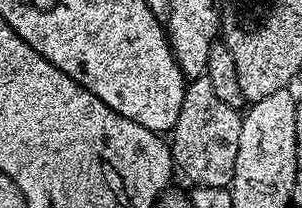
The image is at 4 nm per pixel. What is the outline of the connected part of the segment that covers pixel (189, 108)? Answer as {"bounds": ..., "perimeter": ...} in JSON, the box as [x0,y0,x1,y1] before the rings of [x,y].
{"bounds":[169,76,241,187],"perimeter":[[[206,76],[186,83],[181,100],[181,116],[169,134],[171,161],[195,186],[230,187],[237,164],[237,148],[241,140],[240,111],[225,104],[213,93]]]}

